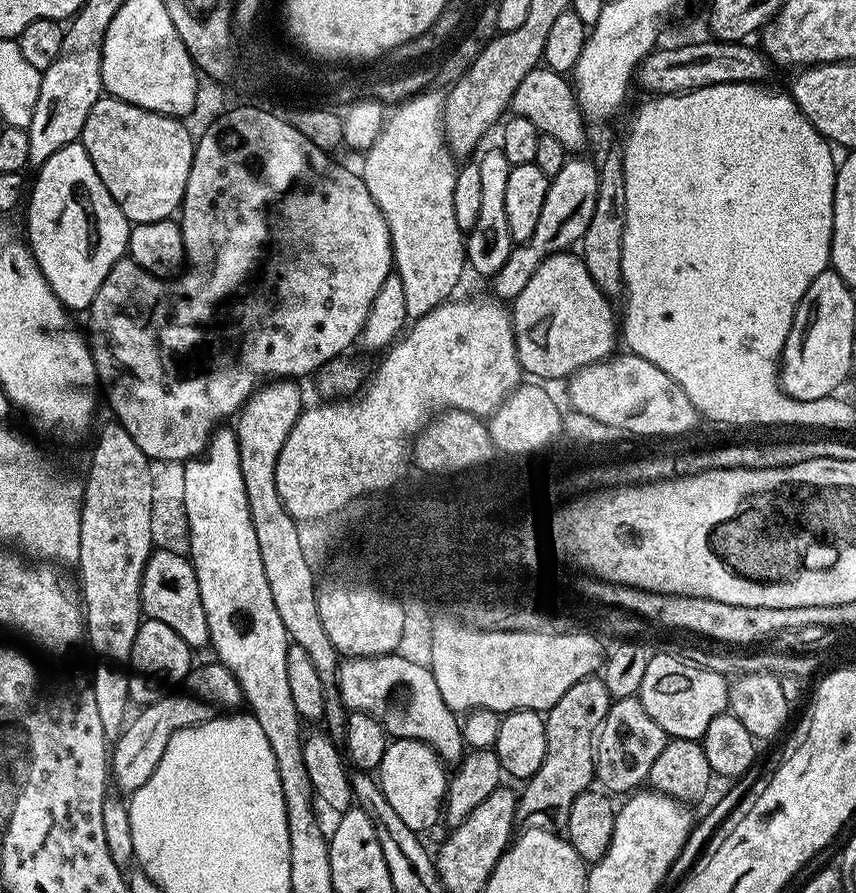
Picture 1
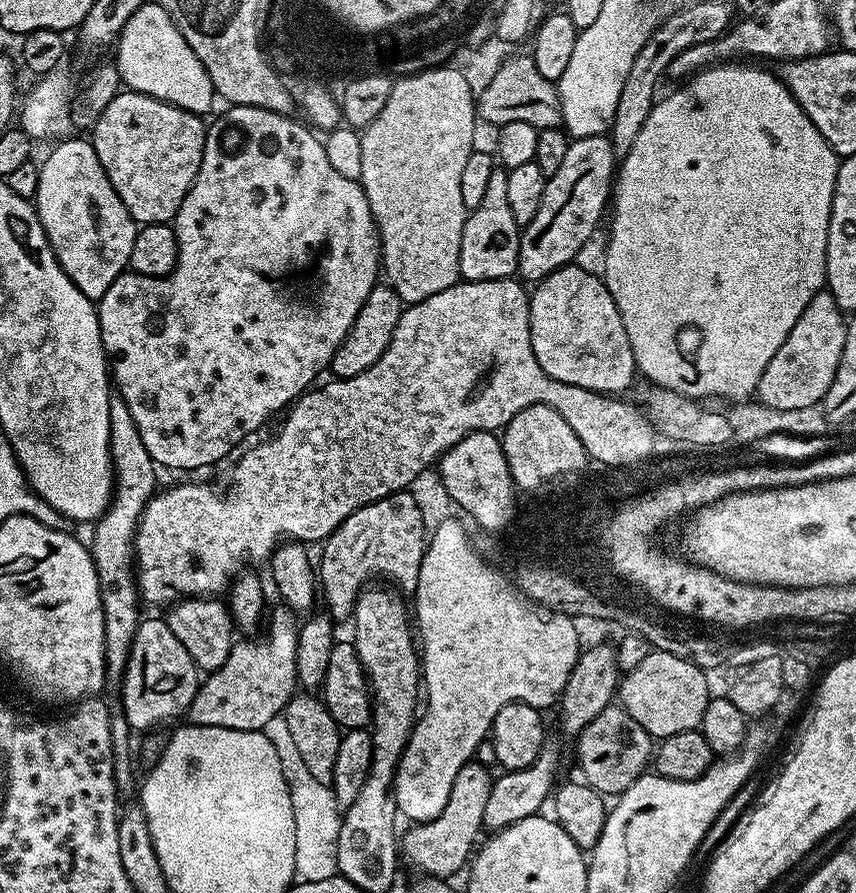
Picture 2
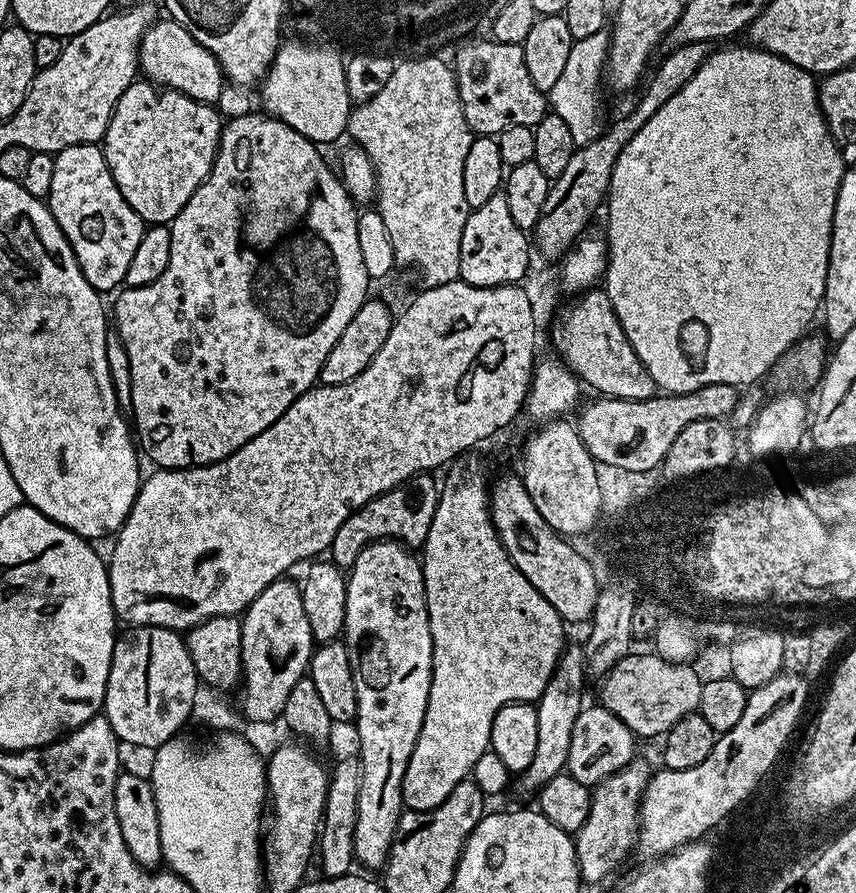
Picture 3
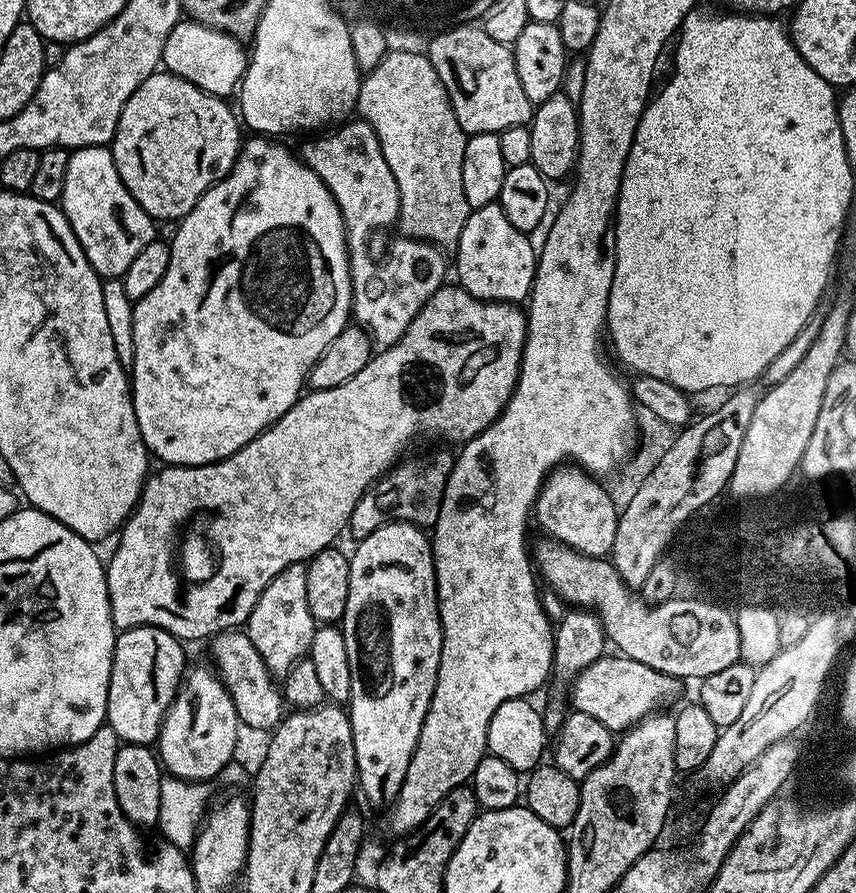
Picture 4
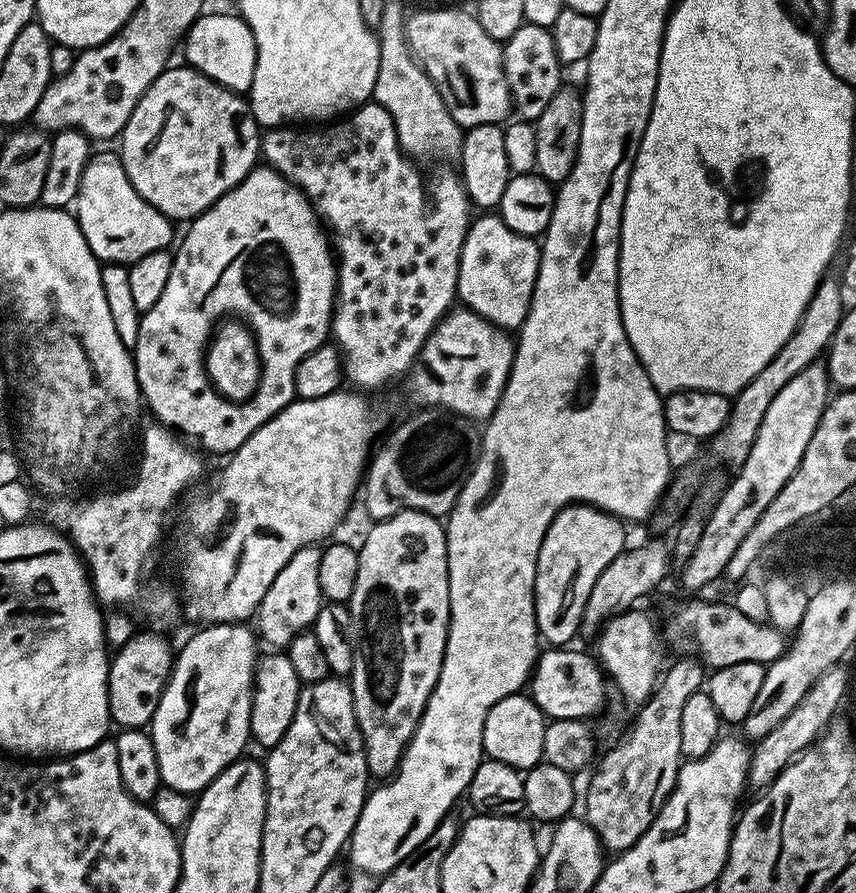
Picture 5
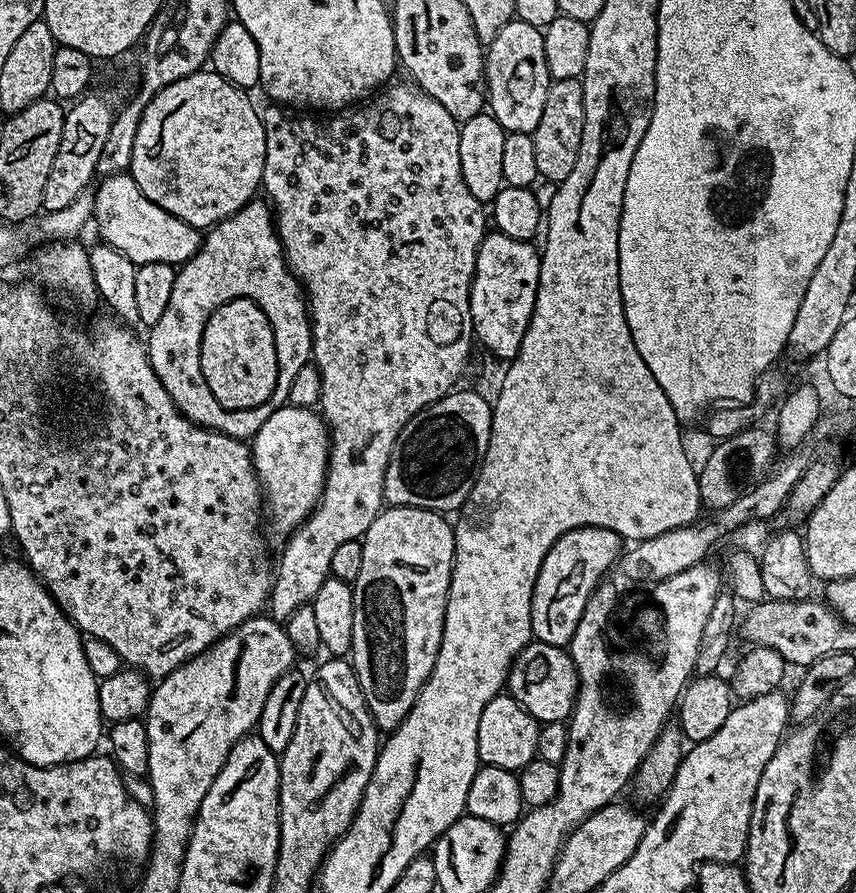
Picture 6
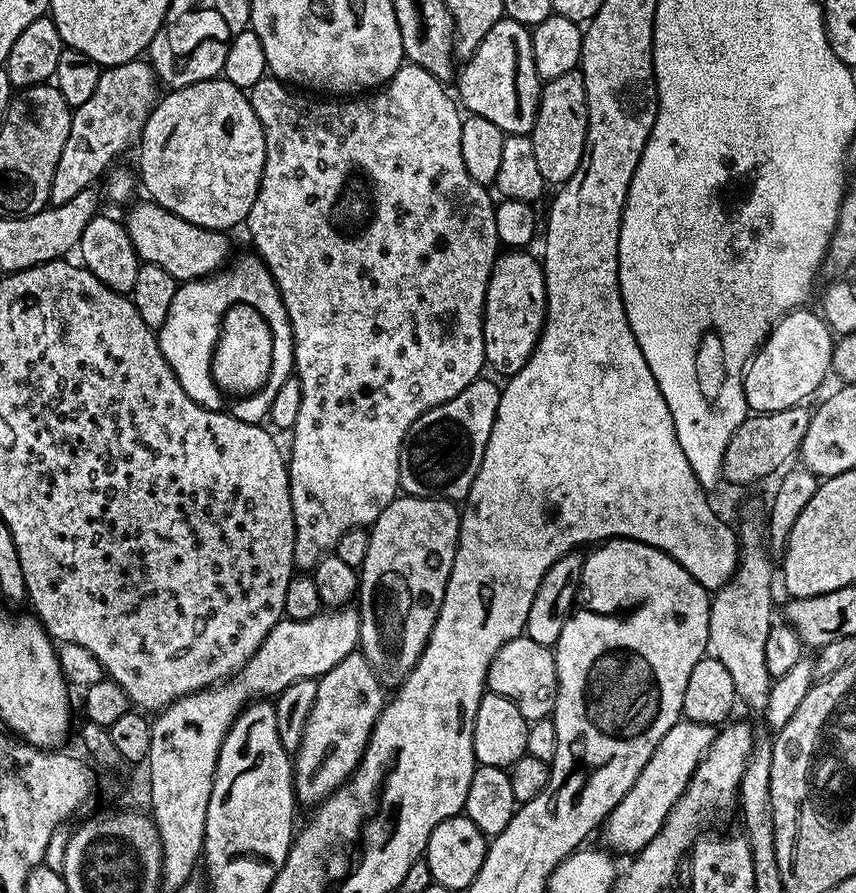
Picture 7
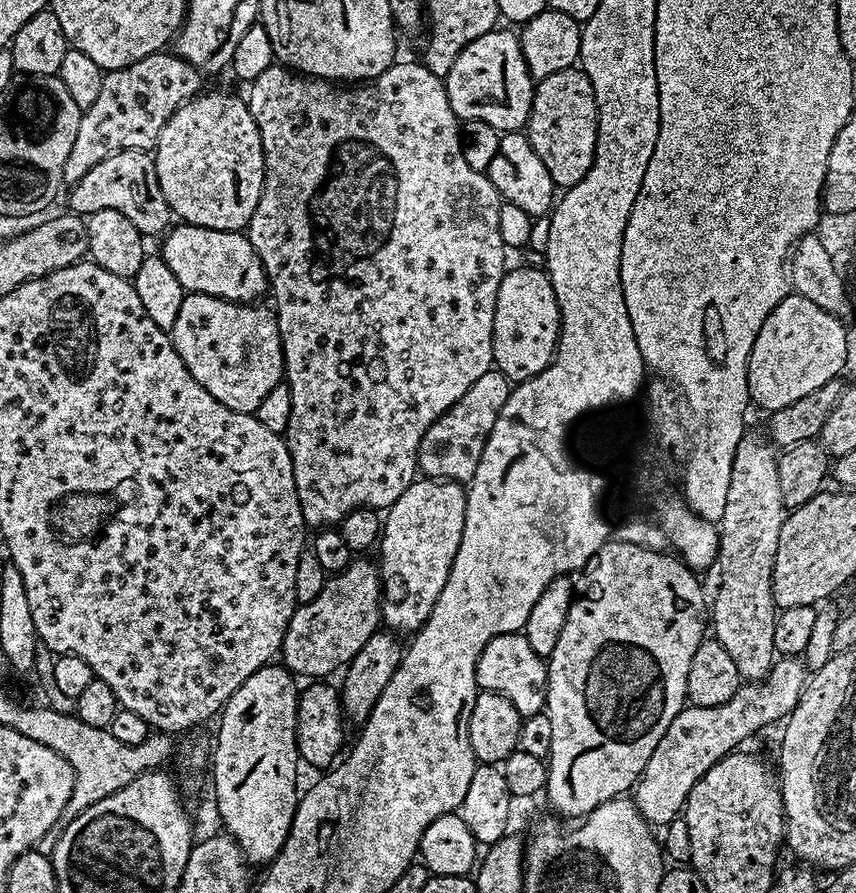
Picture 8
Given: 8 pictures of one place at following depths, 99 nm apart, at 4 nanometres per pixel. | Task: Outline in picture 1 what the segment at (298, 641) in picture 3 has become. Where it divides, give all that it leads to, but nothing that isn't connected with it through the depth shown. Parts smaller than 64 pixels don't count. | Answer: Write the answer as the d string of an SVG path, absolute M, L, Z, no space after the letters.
M219 662L197 663L188 671L179 688L152 704L143 705L140 713L125 723L110 752L111 783L124 794L139 791L146 782L150 782L150 774L158 770L158 762L162 762L166 754L166 742L172 740L175 732L210 722L229 710L239 709L236 707L244 703L244 692L227 666Z

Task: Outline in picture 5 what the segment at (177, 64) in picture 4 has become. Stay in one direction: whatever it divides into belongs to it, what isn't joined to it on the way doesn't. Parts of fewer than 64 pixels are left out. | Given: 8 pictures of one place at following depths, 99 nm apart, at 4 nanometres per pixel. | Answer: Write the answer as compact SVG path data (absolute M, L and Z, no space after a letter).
M216 12L213 16L208 15L202 14L197 18L183 37L182 48L184 44L184 56L188 59L185 61L223 88L246 94L252 85L256 65L254 34L239 14L231 16L228 12Z

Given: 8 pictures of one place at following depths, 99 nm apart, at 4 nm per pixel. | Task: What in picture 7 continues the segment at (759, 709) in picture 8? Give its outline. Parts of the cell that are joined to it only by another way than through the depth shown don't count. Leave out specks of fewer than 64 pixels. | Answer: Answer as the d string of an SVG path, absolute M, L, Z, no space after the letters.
M683 718L673 728L666 730L650 762L646 762L642 774L638 774L634 786L630 786L622 802L618 802L618 806L614 806L614 810L608 815L606 829L608 828L608 836L614 847L621 848L627 854L635 854L656 837L674 802L682 798L694 770L710 750L716 734L717 729L713 725L699 724Z

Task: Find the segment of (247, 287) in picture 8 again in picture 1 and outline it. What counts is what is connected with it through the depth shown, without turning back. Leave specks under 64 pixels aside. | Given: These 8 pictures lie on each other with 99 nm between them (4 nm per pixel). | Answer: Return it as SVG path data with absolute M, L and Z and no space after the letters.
M79 142L62 146L58 154L50 154L48 161L41 166L35 176L36 181L33 184L31 181L30 195L26 200L26 209L28 208L26 243L60 303L73 313L80 311L83 313L91 309L102 282L106 282L106 274L110 274L110 270L119 260L125 259L130 221L126 218L126 214L122 214L118 202L110 198L110 190L102 186L102 178L98 178L98 170L94 170L90 154L86 154L84 145Z

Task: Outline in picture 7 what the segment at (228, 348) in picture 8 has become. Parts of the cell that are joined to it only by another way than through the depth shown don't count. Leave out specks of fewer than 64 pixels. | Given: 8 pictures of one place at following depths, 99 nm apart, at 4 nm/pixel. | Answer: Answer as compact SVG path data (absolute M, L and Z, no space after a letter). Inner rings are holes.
M251 255L244 256L241 260L233 259L232 268L230 264L200 280L183 281L176 289L174 302L170 302L170 314L166 314L166 322L158 329L158 339L166 362L170 362L170 368L174 370L178 382L182 382L182 390L186 390L186 394L190 394L194 402L215 412L224 411L220 400L236 402L234 418L259 424L267 417L274 402L274 394L278 394L282 382L293 375L294 342L290 318L286 314L286 306L282 302L278 286L259 255ZM235 304L245 304L260 315L258 320L262 327L251 337L248 334L248 340L254 344L254 348L246 348L244 340L244 356L238 358L238 366L258 366L238 369L242 378L238 386L256 384L254 392L222 390L221 385L216 382L214 361L218 356L220 336L226 330L226 321Z

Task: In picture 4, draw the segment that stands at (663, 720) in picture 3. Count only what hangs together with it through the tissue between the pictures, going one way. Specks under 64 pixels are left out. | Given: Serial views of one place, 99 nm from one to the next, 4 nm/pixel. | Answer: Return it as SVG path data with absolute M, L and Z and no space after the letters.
M605 654L599 660L586 666L570 684L572 689L571 707L582 714L590 714L590 718L598 718L602 726L606 726L614 734L623 734L628 729L635 727L640 720L647 718L652 713L659 713L667 709L667 704L672 704L680 696L681 681L670 674L662 674L642 662L634 662L629 656L623 654Z

